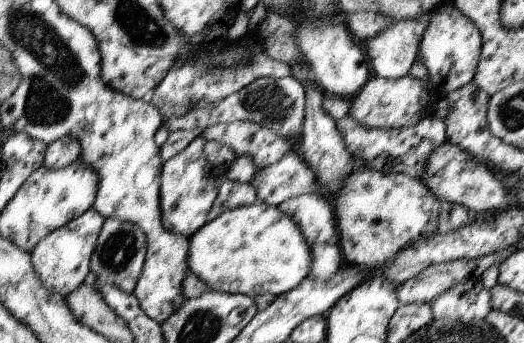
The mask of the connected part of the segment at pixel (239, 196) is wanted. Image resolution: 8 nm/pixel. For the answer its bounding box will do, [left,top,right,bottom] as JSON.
[208,180,257,222]

